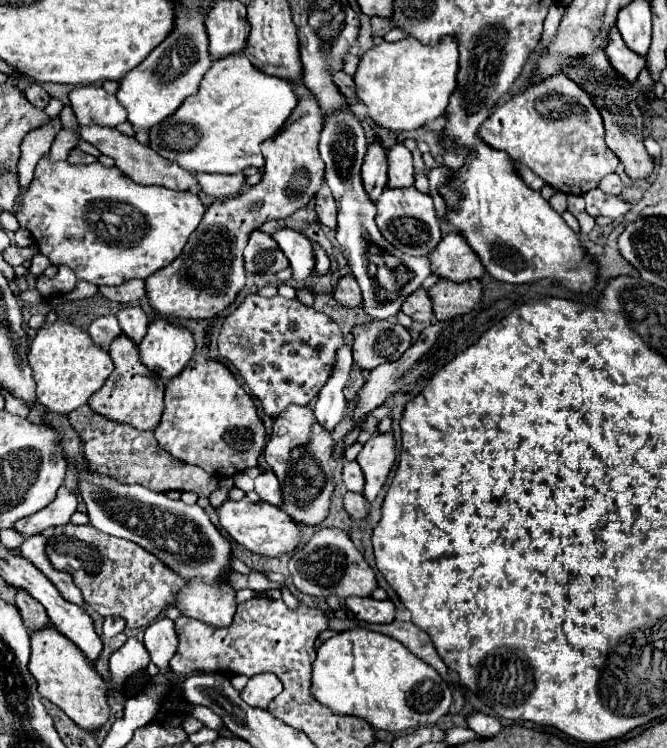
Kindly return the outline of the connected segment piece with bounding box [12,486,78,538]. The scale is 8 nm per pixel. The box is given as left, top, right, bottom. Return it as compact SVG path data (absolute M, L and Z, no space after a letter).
M66 486L60 488L60 492L56 494L56 500L52 504L48 504L48 508L42 508L40 512L34 512L32 516L20 518L12 528L20 534L28 536L36 536L42 530L50 528L50 526L60 526L60 524L68 524L70 516L76 512L78 506L78 498L74 492L70 492Z

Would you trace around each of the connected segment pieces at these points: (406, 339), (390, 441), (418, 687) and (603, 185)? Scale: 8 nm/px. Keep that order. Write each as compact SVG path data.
M370 320L354 326L350 334L354 338L354 362L362 370L398 360L412 344L408 330L394 320Z
M392 432L376 434L364 444L356 462L360 464L366 478L364 496L368 502L372 502L378 496L380 488L388 478L390 468L394 466L394 460L396 460L396 440Z
M364 628L344 630L328 638L318 648L312 674L312 694L320 704L336 714L360 716L388 732L436 724L452 704L448 684L432 666L392 636Z
M608 174L606 178L600 180L598 188L604 192L604 194L620 194L622 192L622 180L618 174Z

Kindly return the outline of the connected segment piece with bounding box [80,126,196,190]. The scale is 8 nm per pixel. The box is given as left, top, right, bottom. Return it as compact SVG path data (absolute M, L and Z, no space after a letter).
M90 126L90 128L80 128L80 136L82 140L90 142L92 146L96 146L102 154L110 156L116 160L116 166L130 176L134 182L138 184L150 184L150 186L164 186L170 190L190 190L192 186L196 186L196 178L192 172L180 168L178 164L172 164L168 160L164 160L158 152L154 152L152 148L142 146L136 138L124 136L120 134L116 128L104 128L104 126Z

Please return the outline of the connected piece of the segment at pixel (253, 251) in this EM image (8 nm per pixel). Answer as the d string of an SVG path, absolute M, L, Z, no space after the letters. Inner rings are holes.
M252 232L250 242L244 250L244 262L248 274L276 274L284 268L288 268L288 258L280 248L276 248L276 242L266 232Z

